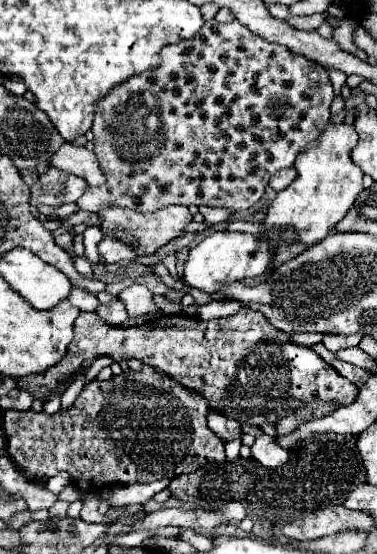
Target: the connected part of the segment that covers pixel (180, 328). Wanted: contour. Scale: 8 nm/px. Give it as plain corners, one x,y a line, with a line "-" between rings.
241,308
241,312
213,322
201,322
183,314
165,314
149,320
145,326
111,326
97,314
81,312
75,320
75,338
69,354
47,372
17,380
17,388
53,392
69,376
75,376
83,368
83,362
93,362
97,356
111,356
113,362
137,358
203,396
209,408
219,414
251,426
277,422
301,408
301,404
349,406
359,396
359,388
339,376
319,354
293,344
285,332
273,328
261,312
251,308

